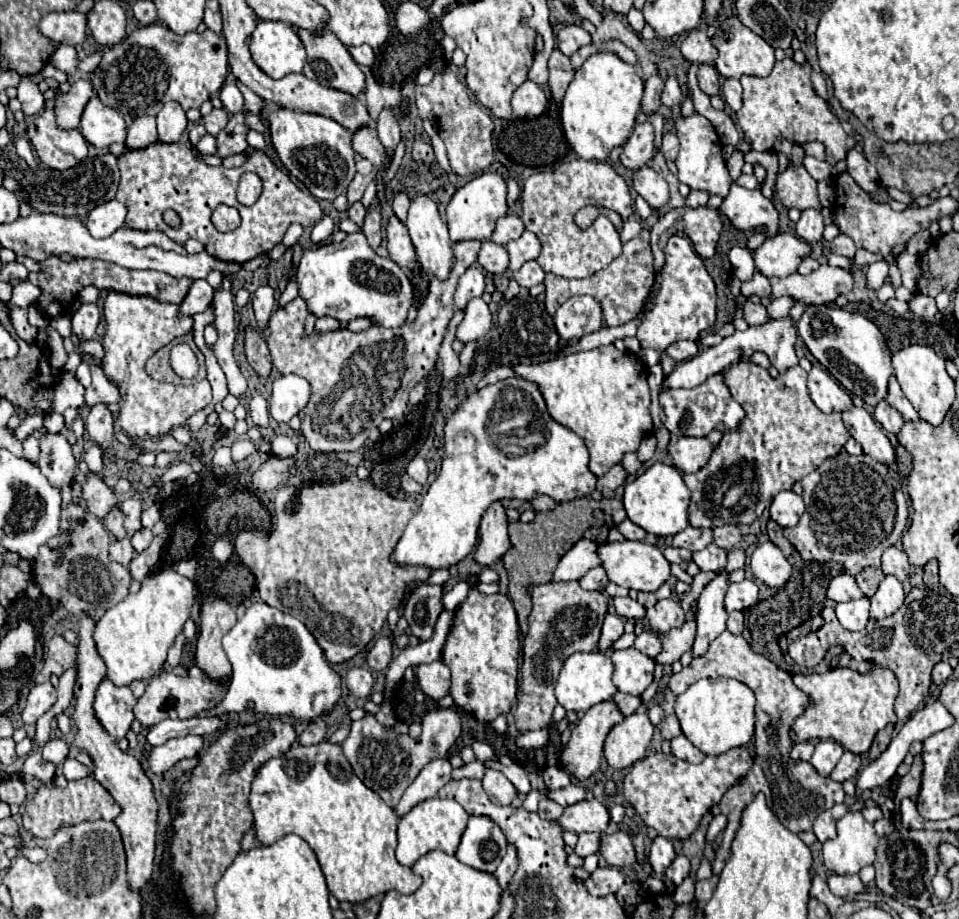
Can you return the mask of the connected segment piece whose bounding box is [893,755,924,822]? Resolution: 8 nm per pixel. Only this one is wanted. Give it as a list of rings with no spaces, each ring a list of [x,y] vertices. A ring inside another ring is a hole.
[[[916,755],[914,757],[914,763],[912,763],[912,769],[908,775],[904,775],[900,779],[900,785],[898,785],[898,791],[894,794],[893,801],[895,804],[895,810],[893,814],[894,822],[900,822],[900,803],[904,797],[916,801],[918,799],[918,793],[920,793],[920,787],[922,787],[922,769],[924,769],[924,763],[922,763],[922,757]]]

